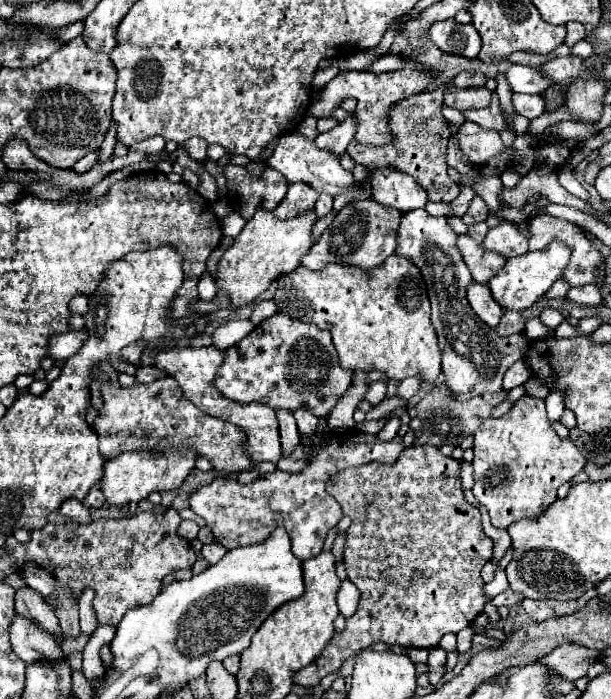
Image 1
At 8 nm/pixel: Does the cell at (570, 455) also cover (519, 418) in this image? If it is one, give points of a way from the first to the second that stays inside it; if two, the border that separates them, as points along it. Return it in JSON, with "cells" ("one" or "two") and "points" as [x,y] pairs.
{"cells":"one","points":[[545,447]]}

